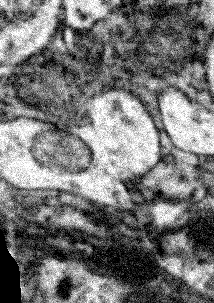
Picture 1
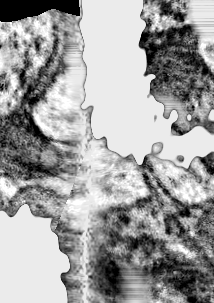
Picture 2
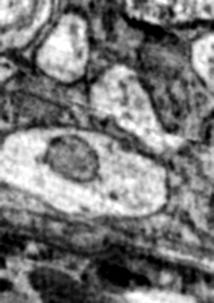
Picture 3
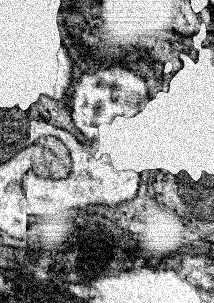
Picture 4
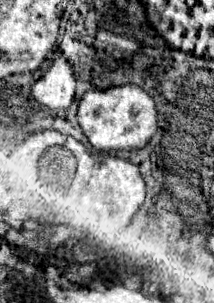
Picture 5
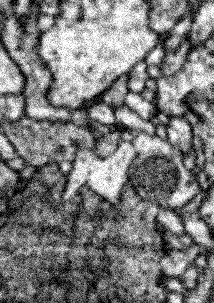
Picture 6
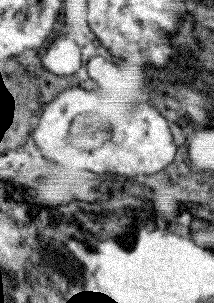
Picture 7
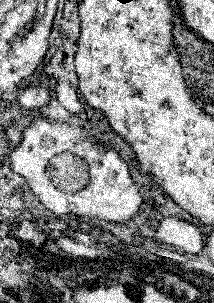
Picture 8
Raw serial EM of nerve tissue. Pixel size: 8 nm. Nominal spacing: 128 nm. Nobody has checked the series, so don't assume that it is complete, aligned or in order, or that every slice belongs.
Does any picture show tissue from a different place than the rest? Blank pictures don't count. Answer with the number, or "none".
6

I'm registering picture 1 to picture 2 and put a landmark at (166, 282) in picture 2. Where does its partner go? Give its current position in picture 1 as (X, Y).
(197, 234)

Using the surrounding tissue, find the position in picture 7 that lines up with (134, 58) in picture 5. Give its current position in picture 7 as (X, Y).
(144, 7)

